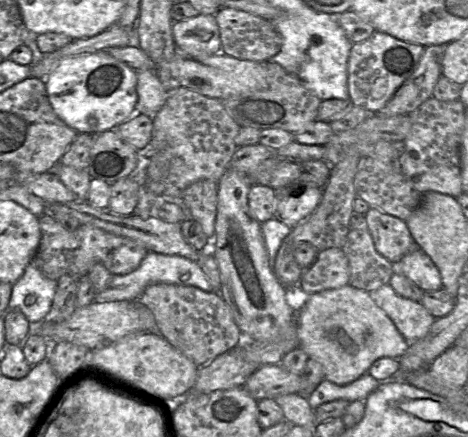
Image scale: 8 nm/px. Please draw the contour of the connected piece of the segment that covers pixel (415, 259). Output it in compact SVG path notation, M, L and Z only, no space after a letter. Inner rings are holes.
M416 248L393 264L394 272L409 278L424 292L436 291L442 288L438 268L420 248Z

